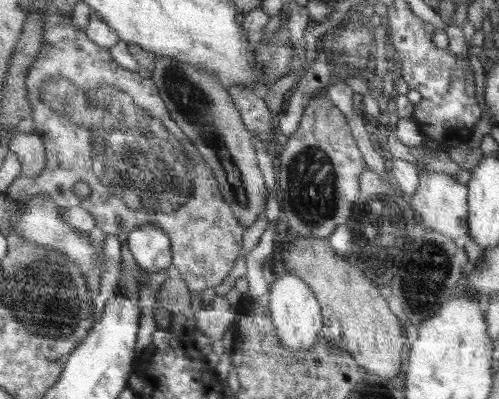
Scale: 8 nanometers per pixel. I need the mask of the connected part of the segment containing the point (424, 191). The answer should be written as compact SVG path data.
M420 172L419 182L417 192L409 197L409 201L410 209L419 213L421 222L447 238L460 240L466 237L469 232L467 184L446 173L424 172Z

